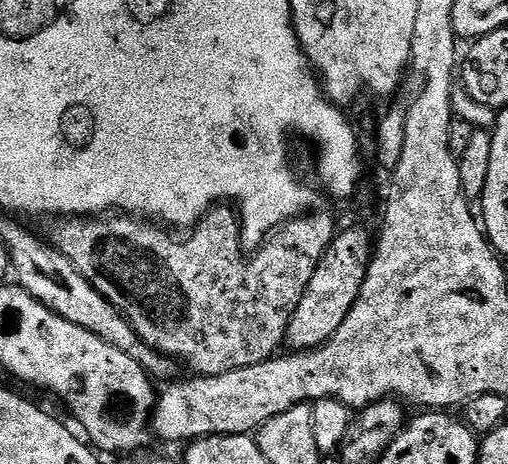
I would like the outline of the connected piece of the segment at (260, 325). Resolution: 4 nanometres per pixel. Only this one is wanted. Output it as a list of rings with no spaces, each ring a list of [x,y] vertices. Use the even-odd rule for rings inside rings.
[[[226,203],[206,212],[188,235],[175,235],[161,224],[133,215],[95,215],[47,220],[44,239],[65,255],[76,271],[129,319],[147,345],[177,359],[185,368],[187,365],[195,369],[192,370],[195,374],[215,377],[269,361],[281,350],[278,348],[283,348],[288,323],[296,307],[300,307],[300,299],[304,299],[304,291],[308,291],[308,282],[316,275],[316,267],[336,232],[333,215],[318,212],[289,221],[247,261],[239,214]]]

